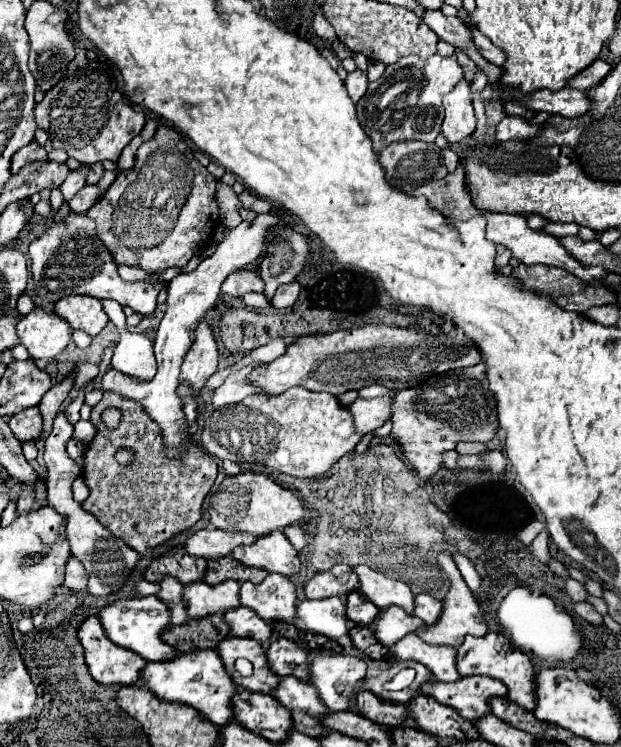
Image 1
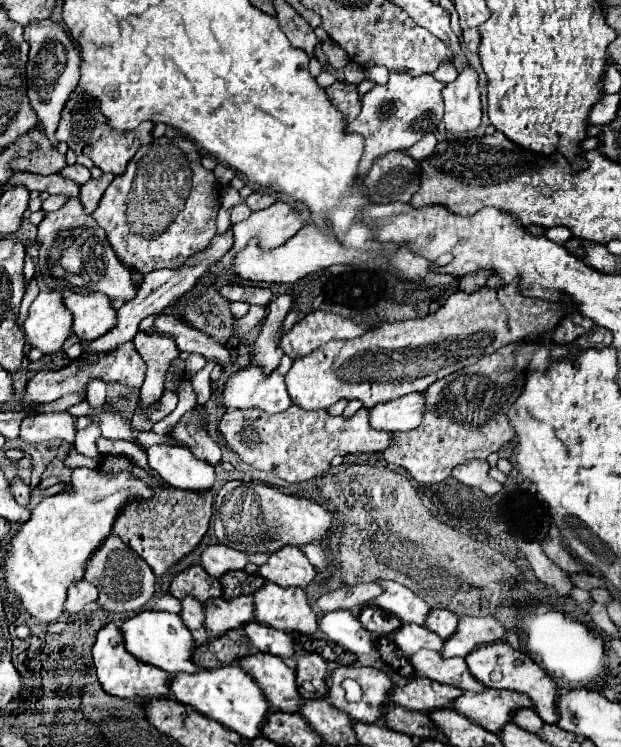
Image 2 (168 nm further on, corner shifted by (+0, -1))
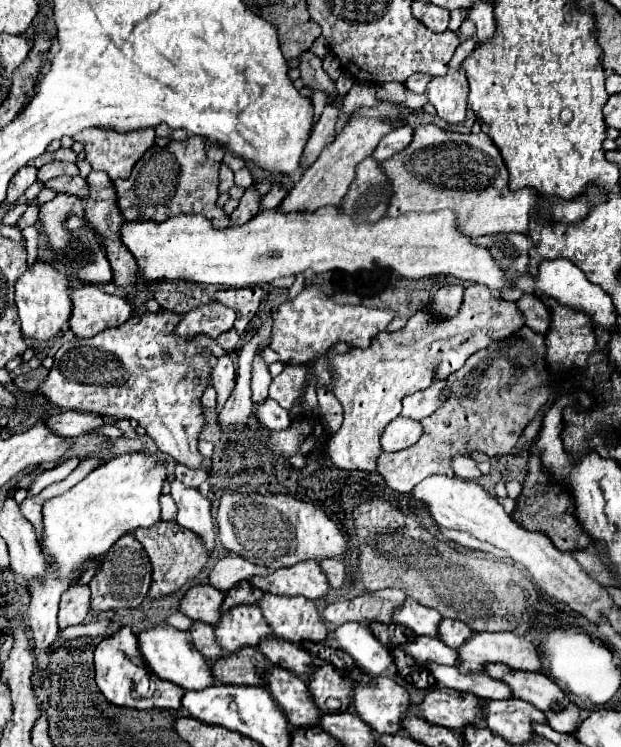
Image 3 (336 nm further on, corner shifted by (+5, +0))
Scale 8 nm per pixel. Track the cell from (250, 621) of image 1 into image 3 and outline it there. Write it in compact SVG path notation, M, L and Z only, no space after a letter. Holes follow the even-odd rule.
M269 637L269 639L263 639L263 643L259 643L257 649L263 655L267 655L267 659L273 665L279 665L297 675L307 674L308 661L311 661L312 656L300 645L277 639L277 637Z

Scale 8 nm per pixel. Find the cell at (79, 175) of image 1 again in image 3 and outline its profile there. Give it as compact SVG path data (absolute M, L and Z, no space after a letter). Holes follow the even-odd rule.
M29 205L27 207L27 211L23 213L23 217L17 221L17 227L19 229L23 229L23 227L27 227L27 225L35 225L35 221L37 221L37 205Z

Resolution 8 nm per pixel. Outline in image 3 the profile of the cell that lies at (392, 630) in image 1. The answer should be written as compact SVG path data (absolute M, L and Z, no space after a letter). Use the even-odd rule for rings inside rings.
M419 635L413 641L407 641L401 645L407 655L417 659L419 663L443 663L443 665L457 665L457 655L455 649L447 647L441 639L437 637L427 637Z

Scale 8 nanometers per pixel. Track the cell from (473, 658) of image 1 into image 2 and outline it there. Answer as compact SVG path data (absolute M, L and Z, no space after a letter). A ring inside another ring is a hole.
M496 642L490 646L480 646L476 648L468 658L468 668L476 680L480 680L488 688L498 688L498 690L514 690L530 696L536 704L538 716L546 724L556 724L556 696L560 696L558 684L524 652L516 652L510 648L508 642Z

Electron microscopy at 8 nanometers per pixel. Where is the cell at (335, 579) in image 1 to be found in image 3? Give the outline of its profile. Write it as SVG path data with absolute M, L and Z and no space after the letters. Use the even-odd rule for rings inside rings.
M379 589L379 591L359 595L355 599L345 599L327 605L323 611L323 619L333 625L347 623L347 621L357 621L363 625L369 625L373 621L389 623L391 609L399 607L403 599L405 593L401 589Z

